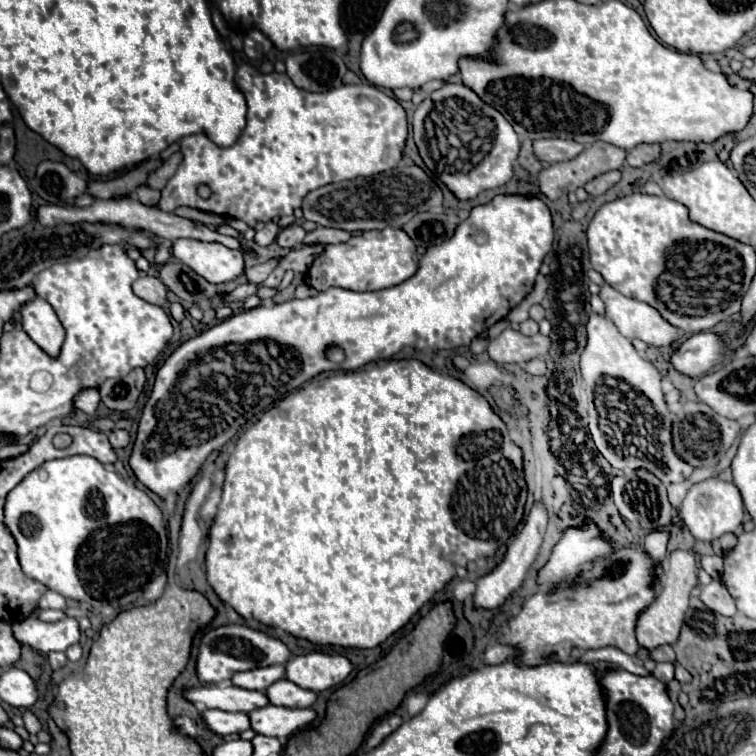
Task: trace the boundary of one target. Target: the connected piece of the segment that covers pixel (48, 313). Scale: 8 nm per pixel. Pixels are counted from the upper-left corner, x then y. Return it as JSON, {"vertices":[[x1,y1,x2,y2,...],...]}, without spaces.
{"vertices":[[39,296,33,300,27,300,21,306,21,328,49,354,57,356,59,348,65,340,63,326,59,324,59,318,55,310]]}

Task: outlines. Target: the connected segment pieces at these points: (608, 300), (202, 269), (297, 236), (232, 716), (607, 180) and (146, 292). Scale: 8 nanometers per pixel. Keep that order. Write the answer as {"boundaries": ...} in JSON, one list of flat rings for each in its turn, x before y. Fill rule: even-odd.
{"boundaries":[[[609,284,601,286,599,298,605,302,605,316,629,340,639,338,645,344,665,348,679,338,679,330,663,320,663,316,645,302,627,298]],[[179,238,173,244,173,254,177,260,213,284,235,280,245,268,243,252,231,250,219,242]],[[291,224,291,226,287,226,287,228,283,228,283,230,279,232,279,236,277,236,275,242,277,242,281,248,293,248,293,246,297,246,297,244,303,242,305,234,307,234,307,232,305,232,301,226]],[[203,710,201,718,205,722,205,726,219,736,227,736,227,734,239,734,243,730,249,728,249,716,243,712,225,712,225,710]],[[611,170,611,172,605,172,601,176,597,176,595,180,589,180,583,188,591,194,591,196,601,196,605,194,613,184,617,184,621,180,621,172,619,170]],[[143,276,143,278,135,280,133,292,139,298,147,300,149,304,157,304,157,306,163,306,165,300,167,300,167,288,165,288,165,284,159,278,155,278,155,276]]]}

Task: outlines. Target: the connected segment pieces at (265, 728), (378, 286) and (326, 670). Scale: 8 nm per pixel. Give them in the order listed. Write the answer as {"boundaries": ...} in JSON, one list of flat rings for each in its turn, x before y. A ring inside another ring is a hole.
{"boundaries":[[[267,706,249,712,251,730,263,736,275,736,285,744,285,740,299,728,307,726,315,720,315,712,309,708,283,708,283,706]],[[385,228,385,230,371,230,357,236,343,244,327,244,325,250,313,260,307,270,307,284,315,290,327,290,331,286,367,292,367,290,383,290,397,286,411,278,417,272,417,250,413,240,401,228]],[[321,652,293,656,285,664,285,678,297,686,313,692,323,692,327,688,339,686,351,674,351,662,341,656,329,656]]]}

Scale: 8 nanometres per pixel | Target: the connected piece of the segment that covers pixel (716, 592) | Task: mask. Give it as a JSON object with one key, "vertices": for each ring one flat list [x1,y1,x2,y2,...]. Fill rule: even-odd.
{"vertices":[[713,580,707,586,701,586,699,598,705,602,707,608,711,608,713,612,719,612,723,616,733,616,737,612,731,594,727,592,727,588,719,580]]}

